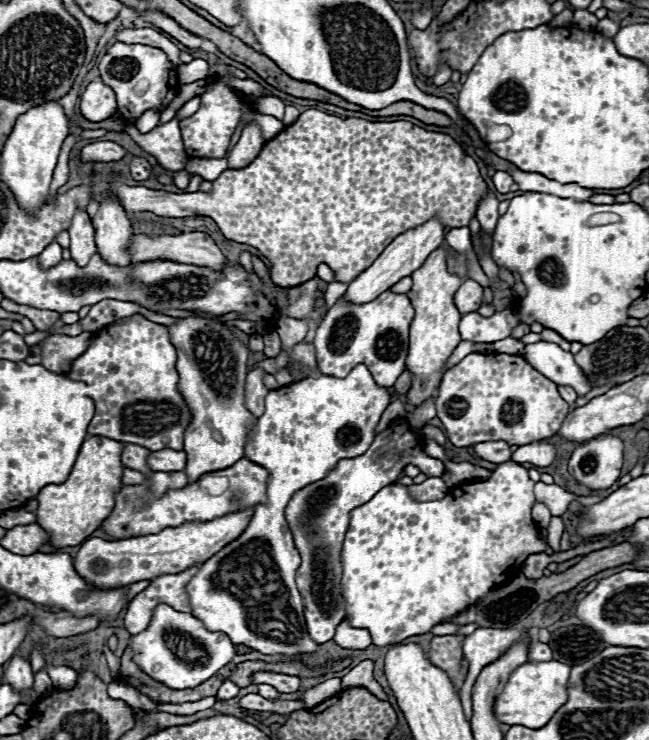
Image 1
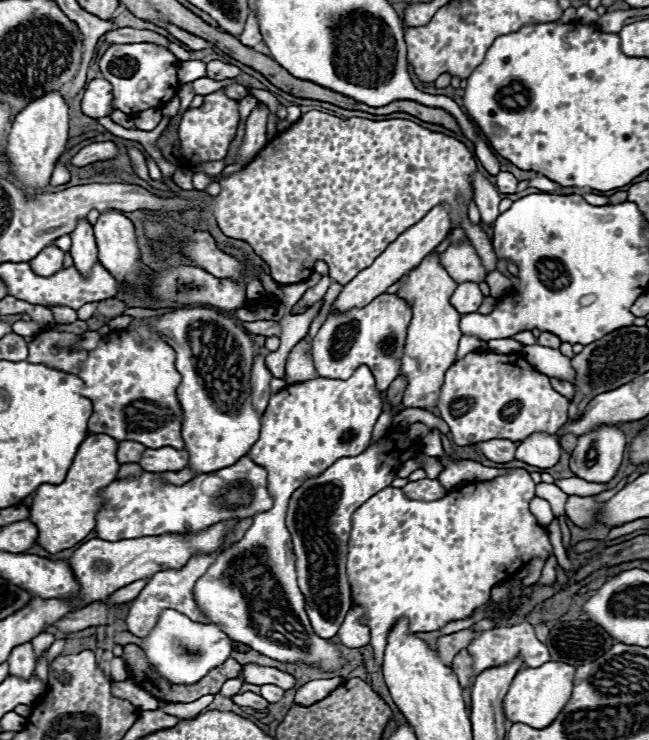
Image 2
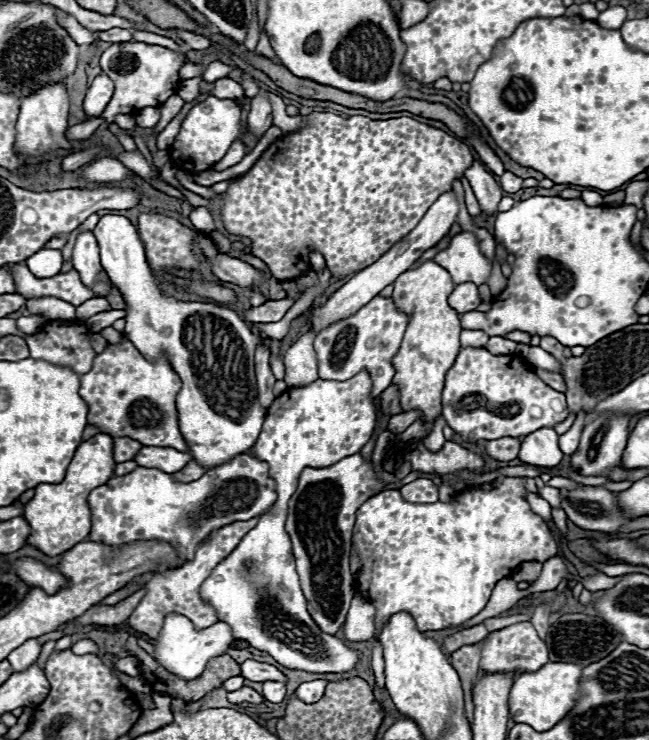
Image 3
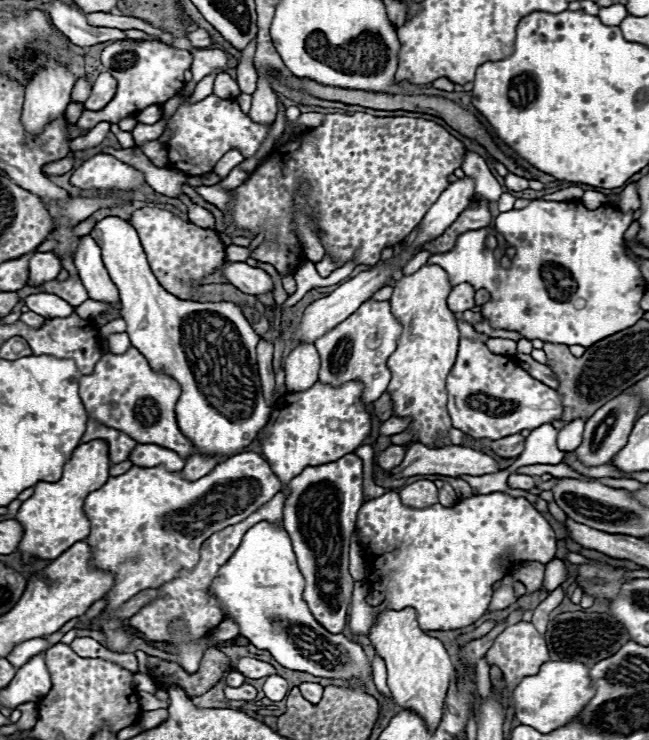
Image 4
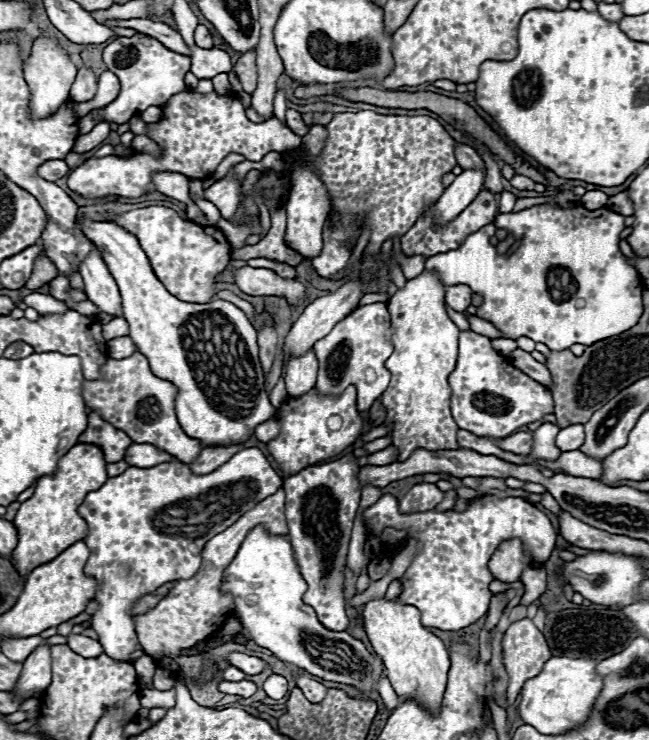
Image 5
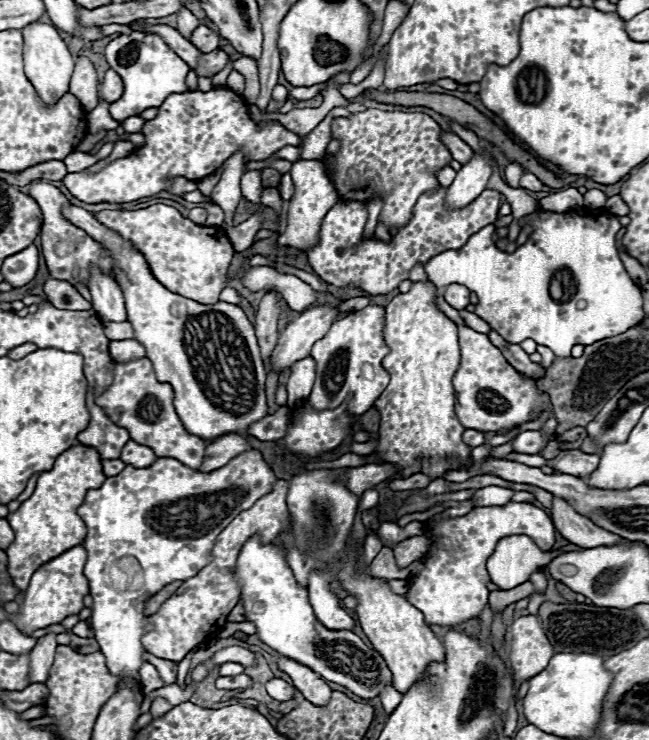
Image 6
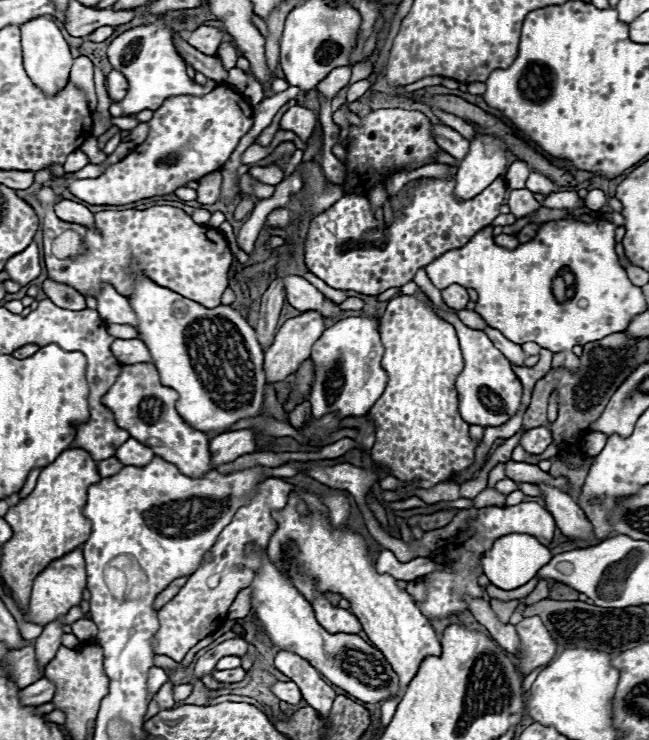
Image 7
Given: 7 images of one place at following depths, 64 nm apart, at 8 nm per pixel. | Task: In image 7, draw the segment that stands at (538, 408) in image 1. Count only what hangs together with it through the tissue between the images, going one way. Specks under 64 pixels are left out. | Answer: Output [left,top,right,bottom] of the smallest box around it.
[434,308,524,428]

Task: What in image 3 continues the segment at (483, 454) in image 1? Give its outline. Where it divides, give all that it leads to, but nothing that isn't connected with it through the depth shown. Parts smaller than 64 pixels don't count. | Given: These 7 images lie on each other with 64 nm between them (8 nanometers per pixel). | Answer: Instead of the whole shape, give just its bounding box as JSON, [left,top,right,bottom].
[484,438,520,462]

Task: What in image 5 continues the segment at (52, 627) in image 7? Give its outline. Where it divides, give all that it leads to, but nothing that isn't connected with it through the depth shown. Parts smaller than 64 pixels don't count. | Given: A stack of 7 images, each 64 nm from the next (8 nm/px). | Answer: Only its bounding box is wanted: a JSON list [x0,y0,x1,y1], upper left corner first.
[10,646,50,698]

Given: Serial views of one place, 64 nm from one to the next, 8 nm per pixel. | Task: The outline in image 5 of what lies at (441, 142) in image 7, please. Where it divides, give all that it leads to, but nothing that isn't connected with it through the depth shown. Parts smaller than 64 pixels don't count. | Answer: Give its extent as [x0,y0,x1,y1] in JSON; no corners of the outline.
[456,144,486,170]

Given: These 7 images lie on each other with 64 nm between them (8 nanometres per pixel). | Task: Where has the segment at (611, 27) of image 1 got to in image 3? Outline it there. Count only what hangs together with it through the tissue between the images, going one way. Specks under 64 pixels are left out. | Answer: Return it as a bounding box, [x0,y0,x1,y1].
[598,6,626,30]

